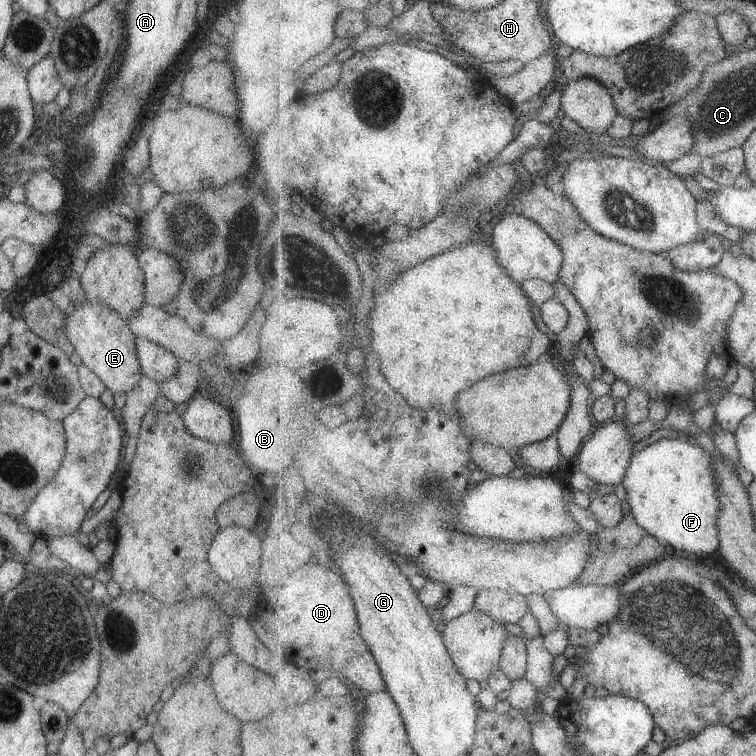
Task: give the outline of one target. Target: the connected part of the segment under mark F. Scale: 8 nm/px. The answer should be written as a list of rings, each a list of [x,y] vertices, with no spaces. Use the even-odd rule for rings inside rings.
[[[658,439],[633,455],[622,486],[633,516],[649,534],[690,557],[720,550],[722,492],[712,452],[681,439]]]

